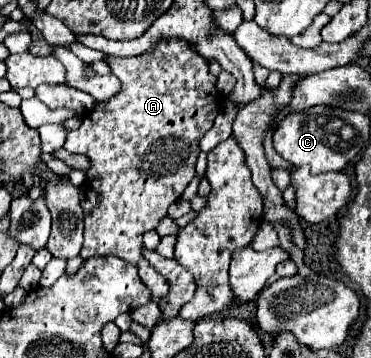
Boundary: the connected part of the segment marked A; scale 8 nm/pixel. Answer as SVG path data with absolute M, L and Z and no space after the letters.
M170 37L170 41L158 41L158 45L154 45L154 49L152 49L150 53L140 53L138 57L126 57L126 59L122 59L122 57L110 57L110 55L106 55L104 61L106 61L108 67L112 69L112 75L118 77L118 81L120 81L122 87L120 87L118 95L114 95L112 99L96 101L94 107L90 109L90 113L82 119L82 125L80 125L78 129L70 131L70 133L66 135L66 143L64 143L64 149L66 149L66 151L70 151L70 153L80 153L80 155L88 157L90 167L88 167L88 169L82 169L82 171L84 171L84 177L86 177L84 187L88 187L88 189L92 189L92 191L98 193L98 205L96 205L90 213L84 215L84 245L82 245L80 257L82 257L82 259L88 259L88 257L94 257L94 255L116 255L116 257L120 257L120 259L124 259L124 261L128 261L128 263L134 263L134 265L140 269L140 279L142 279L142 283L152 291L152 295L164 297L164 295L168 293L168 281L166 281L158 271L154 271L154 269L148 265L148 261L140 255L140 251L142 251L142 233L148 231L148 229L156 229L156 223L158 223L162 217L166 217L166 209L168 209L174 201L178 201L178 199L182 197L182 193L184 193L184 189L188 187L190 179L196 175L194 165L196 165L196 157L198 157L198 153L200 153L198 141L200 141L200 137L212 127L212 123L214 123L214 119L216 119L216 115L218 115L216 109L218 109L218 101L222 99L222 95L220 95L218 89L216 89L216 77L210 73L208 61L206 61L202 55L194 53L194 51L190 49L188 41L178 41L178 37Z

